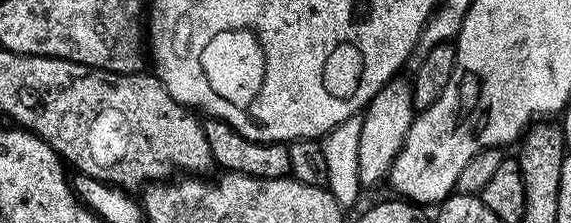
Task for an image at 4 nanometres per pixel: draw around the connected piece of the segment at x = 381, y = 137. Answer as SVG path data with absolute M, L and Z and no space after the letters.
M391 81L383 85L364 108L358 150L359 184L378 183L381 179L383 182L389 176L390 167L408 137L408 129L414 124L416 108L411 88L398 82Z

